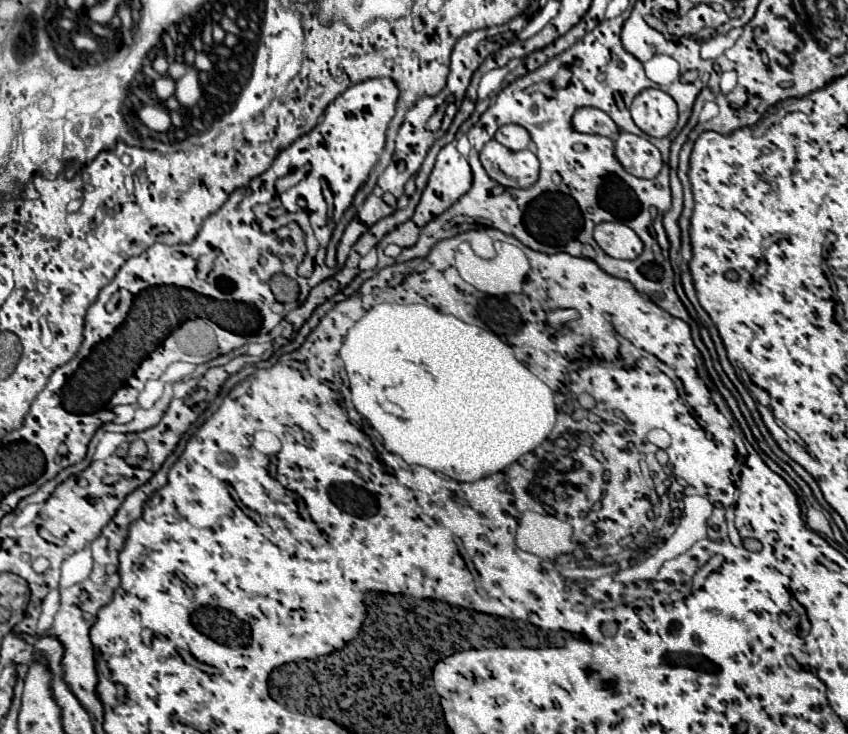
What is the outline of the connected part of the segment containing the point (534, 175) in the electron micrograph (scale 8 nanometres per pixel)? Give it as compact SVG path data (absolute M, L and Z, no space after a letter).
M497 140L483 146L481 164L495 182L509 188L529 188L539 178L539 160L529 148L513 152Z

